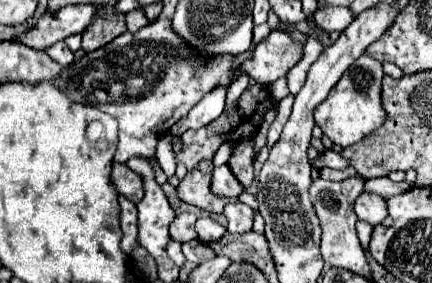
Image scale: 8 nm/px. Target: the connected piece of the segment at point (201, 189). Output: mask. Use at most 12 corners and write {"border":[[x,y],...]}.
{"border":[[203,160],[177,186],[183,202],[221,214],[237,198],[211,192],[213,162]]}

